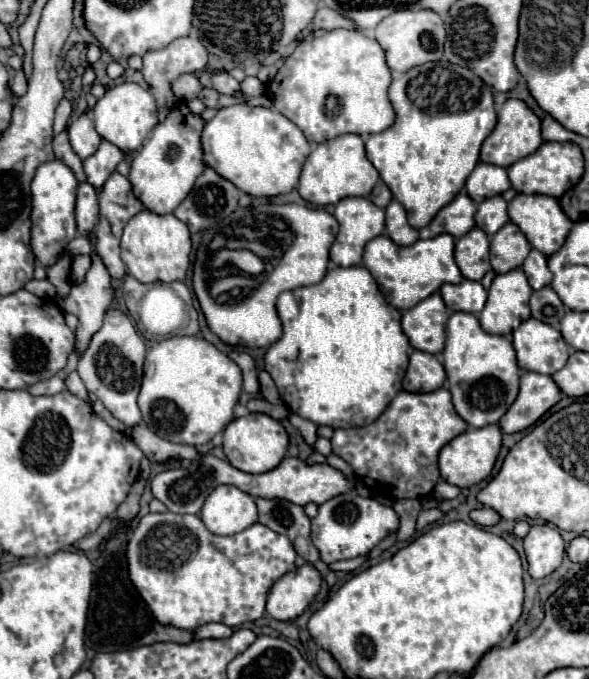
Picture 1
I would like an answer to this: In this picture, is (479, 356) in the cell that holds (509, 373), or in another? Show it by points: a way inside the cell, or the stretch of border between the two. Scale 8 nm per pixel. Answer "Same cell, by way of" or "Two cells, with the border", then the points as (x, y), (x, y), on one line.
Same cell, by way of (510, 369), (501, 360), (491, 362)

